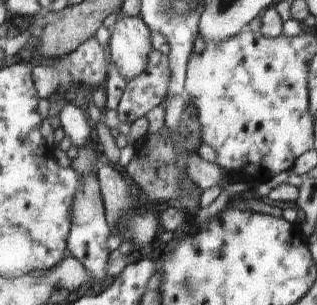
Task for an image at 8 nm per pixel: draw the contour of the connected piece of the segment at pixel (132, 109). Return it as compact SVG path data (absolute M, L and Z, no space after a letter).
M155 49L149 52L145 71L124 87L117 109L121 122L133 123L166 99L170 82L169 64L168 55Z

